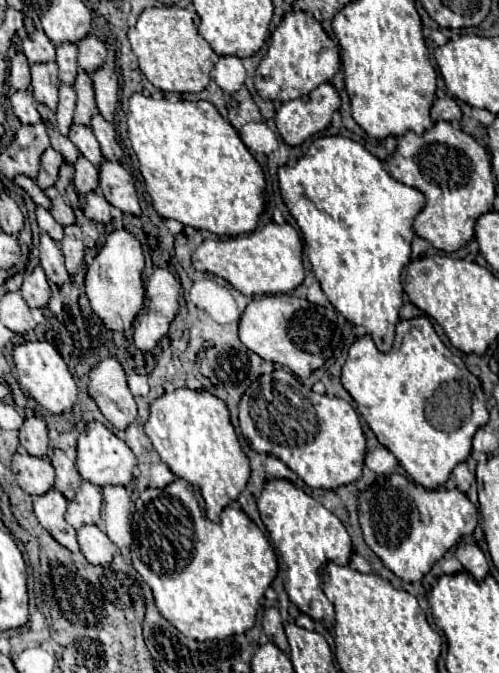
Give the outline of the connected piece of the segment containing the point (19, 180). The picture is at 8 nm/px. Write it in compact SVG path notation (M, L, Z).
M15 177L15 183L27 191L27 195L35 201L35 205L51 209L51 201L47 201L45 193L39 189L39 185L33 179L29 179L29 177Z

